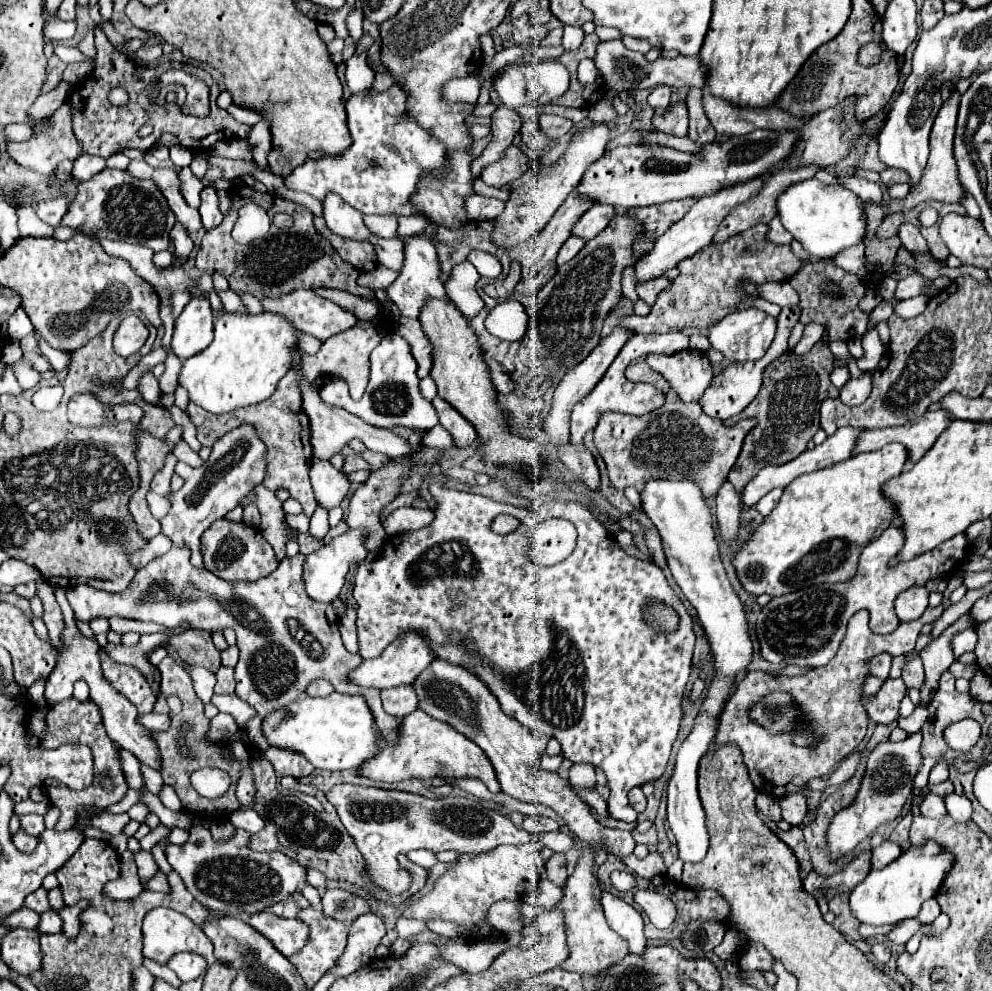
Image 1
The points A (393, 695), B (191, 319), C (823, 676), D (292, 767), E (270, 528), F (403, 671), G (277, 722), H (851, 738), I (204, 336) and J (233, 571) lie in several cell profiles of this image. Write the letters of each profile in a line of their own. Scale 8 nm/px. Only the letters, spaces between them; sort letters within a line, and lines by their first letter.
A
B I
C H
D
E
F
G
J

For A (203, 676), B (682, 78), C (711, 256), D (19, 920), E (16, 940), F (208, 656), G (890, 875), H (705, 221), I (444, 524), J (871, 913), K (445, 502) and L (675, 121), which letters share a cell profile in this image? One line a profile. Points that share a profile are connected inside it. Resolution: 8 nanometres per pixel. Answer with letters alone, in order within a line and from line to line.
A
B
C
D
E
F
G J
H
I K
L

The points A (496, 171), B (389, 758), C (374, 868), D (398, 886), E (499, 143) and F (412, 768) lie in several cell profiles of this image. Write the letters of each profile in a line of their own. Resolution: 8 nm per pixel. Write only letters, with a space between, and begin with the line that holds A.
A
B F
C D
E

